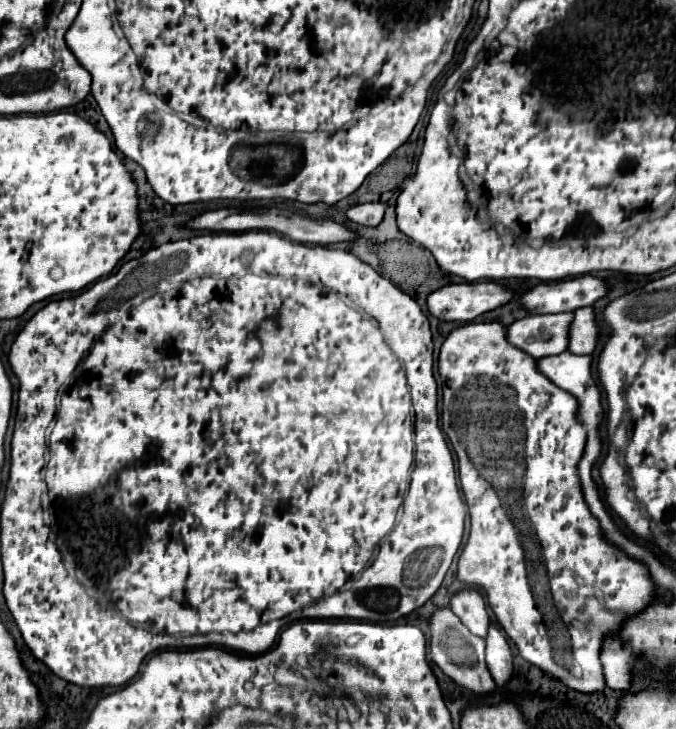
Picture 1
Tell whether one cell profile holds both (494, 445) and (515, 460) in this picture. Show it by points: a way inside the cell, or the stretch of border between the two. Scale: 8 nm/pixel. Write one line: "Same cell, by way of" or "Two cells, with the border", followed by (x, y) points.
Same cell, by way of (506, 451)

